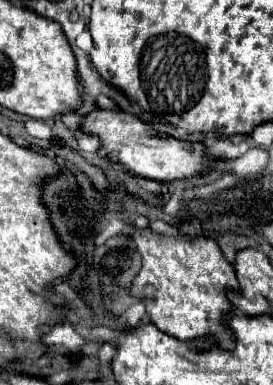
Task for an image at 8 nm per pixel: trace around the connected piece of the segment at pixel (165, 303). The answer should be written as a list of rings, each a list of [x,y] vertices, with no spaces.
[[[143,228],[127,238],[127,246],[135,246],[141,254],[141,270],[131,284],[131,294],[145,304],[147,316],[161,332],[179,340],[213,338],[225,348],[233,348],[231,330],[221,322],[221,316],[231,312],[225,288],[235,290],[239,284],[217,240],[207,236],[165,238],[151,228]]]

